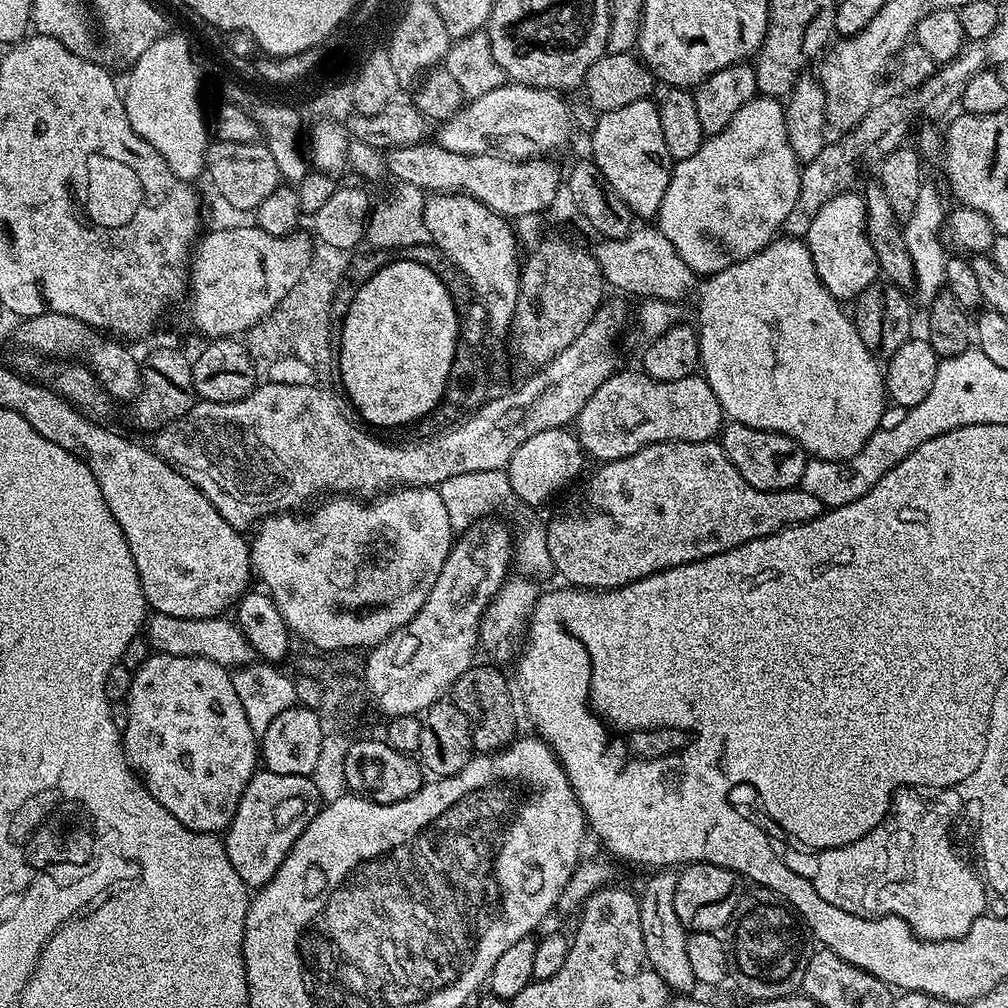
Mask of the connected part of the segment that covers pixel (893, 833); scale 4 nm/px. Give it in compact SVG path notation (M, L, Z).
M896 789L882 822L862 838L819 850L792 846L796 848L783 849L782 855L784 865L794 870L796 876L810 881L822 902L830 902L830 906L838 906L838 910L846 910L846 914L869 918L897 916L909 924L912 935L922 940L957 940L970 930L970 926L974 926L979 916L985 915L989 893L977 869L972 869L960 857L954 845L954 839L948 835L948 816L944 816L944 808L940 808L936 800Z

